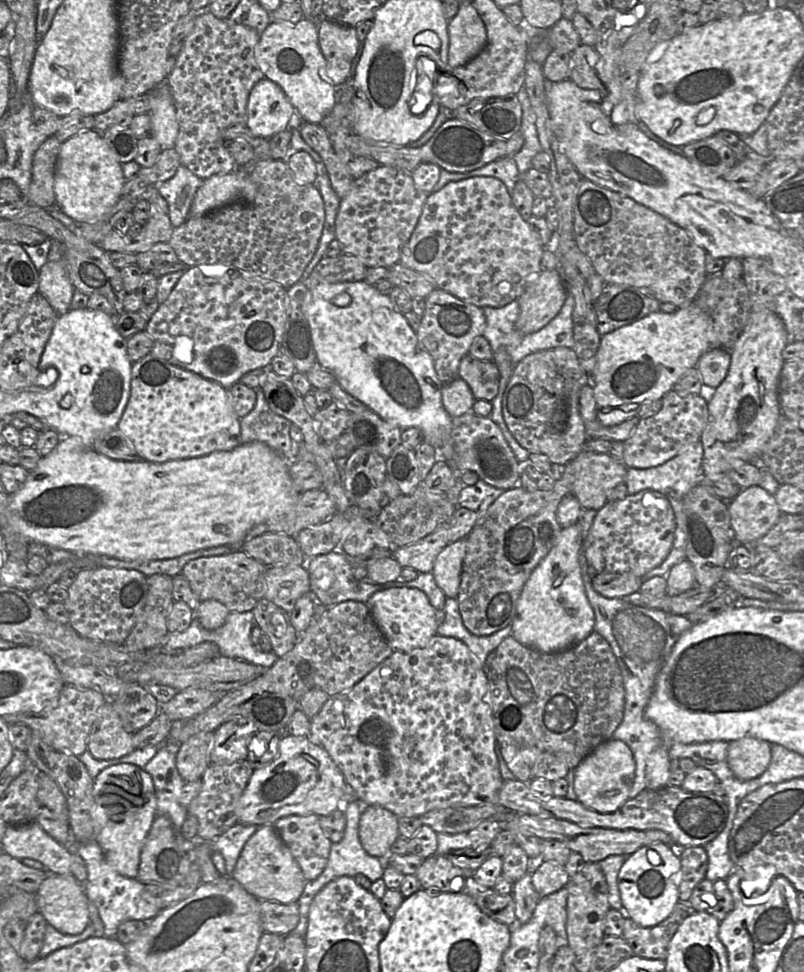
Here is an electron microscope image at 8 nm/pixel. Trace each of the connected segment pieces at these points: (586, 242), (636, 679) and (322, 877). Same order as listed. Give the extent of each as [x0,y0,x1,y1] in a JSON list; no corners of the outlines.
[[574,179,707,307],[579,548,693,799],[292,798,386,937]]

